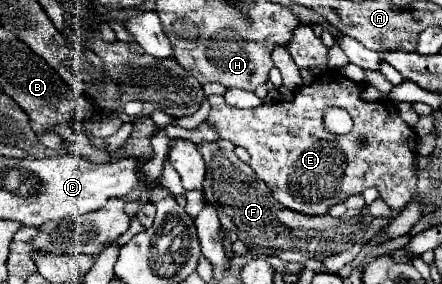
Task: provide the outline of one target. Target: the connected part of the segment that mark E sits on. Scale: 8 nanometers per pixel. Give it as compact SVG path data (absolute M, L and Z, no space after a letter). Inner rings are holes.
M324 72L322 76L314 78L312 84L302 86L294 92L290 102L272 102L262 104L250 110L236 110L230 108L222 96L210 96L210 114L206 118L212 124L220 138L230 140L234 146L242 146L250 152L250 168L258 174L260 180L272 190L274 198L296 212L318 216L326 214L330 206L344 202L352 194L360 194L362 190L374 186L380 192L380 198L388 202L394 212L400 212L416 192L416 132L400 118L398 110L392 104L382 102L368 102L362 98L360 84L344 78L340 72ZM338 106L350 112L354 120L354 128L348 134L330 134L324 128L324 114L328 108Z

